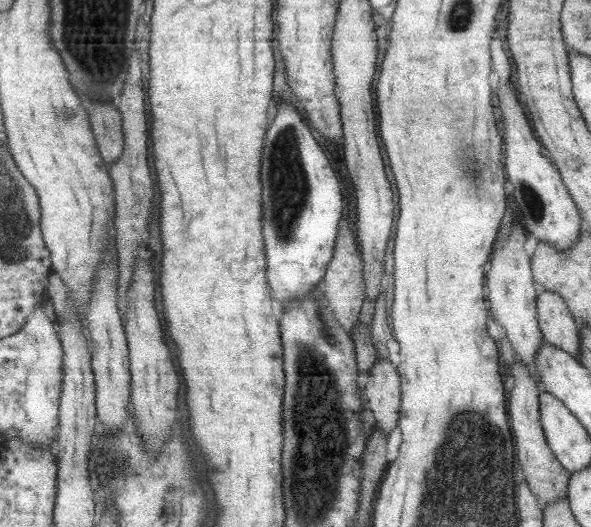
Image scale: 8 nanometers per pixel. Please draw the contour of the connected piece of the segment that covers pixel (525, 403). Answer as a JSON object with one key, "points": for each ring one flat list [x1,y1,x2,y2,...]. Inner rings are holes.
{"points":[[514,356,514,363,510,363,508,373,510,373,510,377,514,378,514,387,509,394,510,407,508,407,508,415,510,415,509,424,513,433,513,441,516,443,516,459,522,465,526,483,530,485,532,493,538,497,540,509,544,509,546,505,550,505,558,499,567,499,570,472,562,467,562,464,552,453,544,428,542,428,539,410,541,385,537,377,534,377,530,373,530,369,516,356]]}

